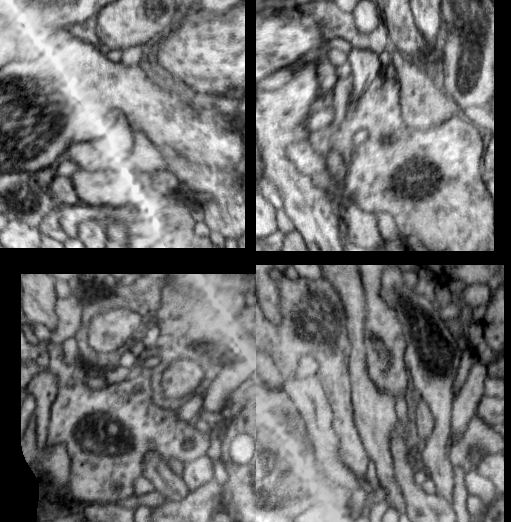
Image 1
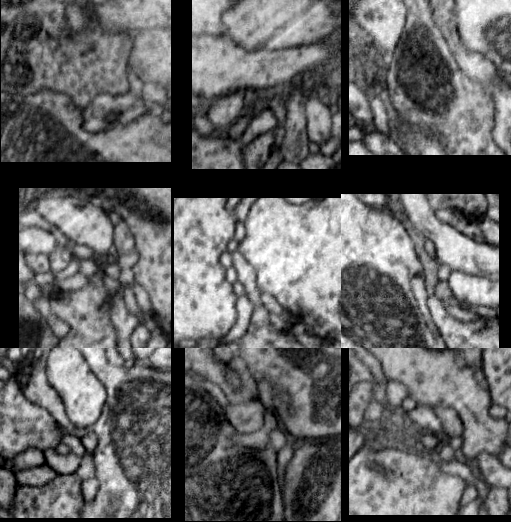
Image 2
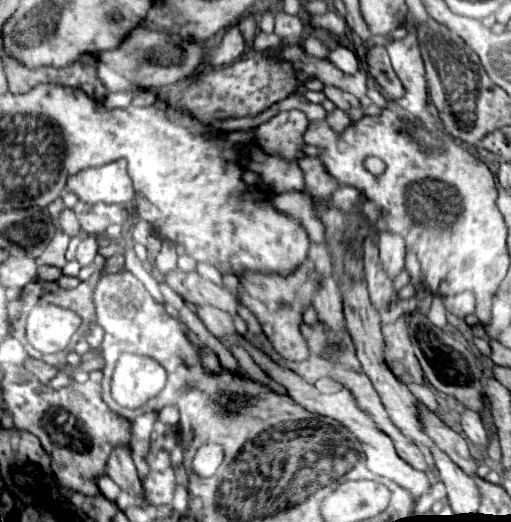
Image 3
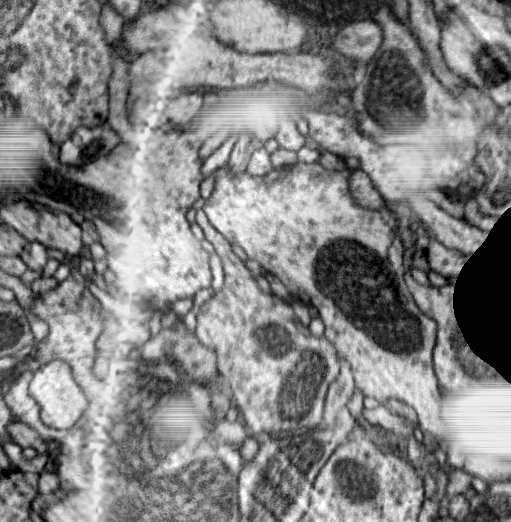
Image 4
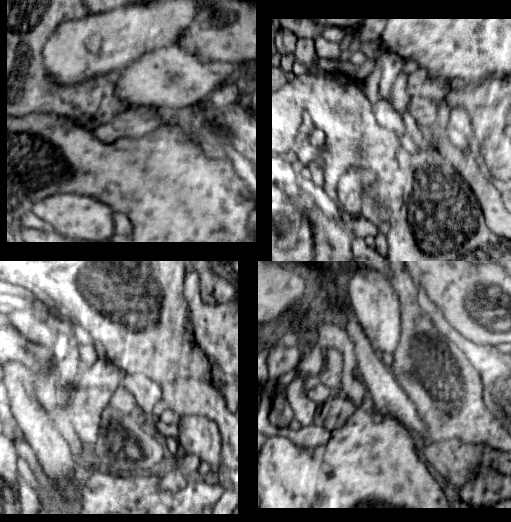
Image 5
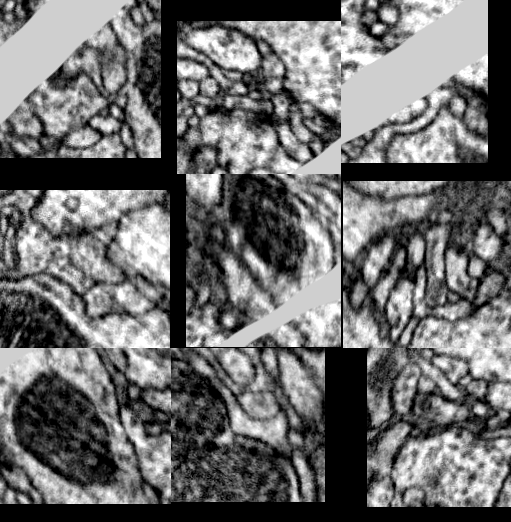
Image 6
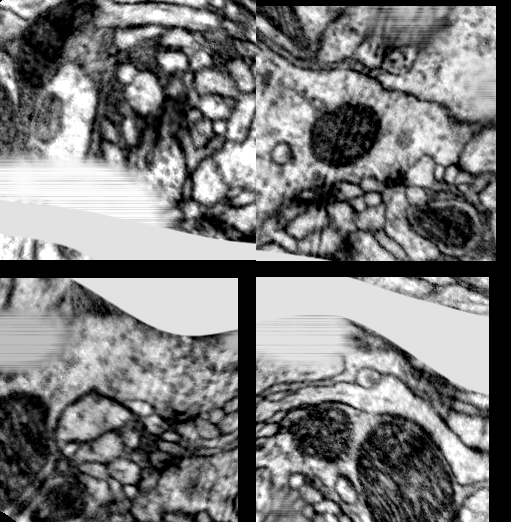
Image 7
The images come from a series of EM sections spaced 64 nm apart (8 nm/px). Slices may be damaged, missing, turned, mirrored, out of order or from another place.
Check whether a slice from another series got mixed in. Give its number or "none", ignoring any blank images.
none

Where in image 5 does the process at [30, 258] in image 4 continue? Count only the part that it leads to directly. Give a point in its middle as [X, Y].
[305, 52]

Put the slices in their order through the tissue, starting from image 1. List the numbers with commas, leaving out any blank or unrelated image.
1, 3, 7, 5, 6, 2, 4

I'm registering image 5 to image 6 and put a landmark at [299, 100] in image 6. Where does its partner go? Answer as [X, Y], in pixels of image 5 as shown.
[400, 53]

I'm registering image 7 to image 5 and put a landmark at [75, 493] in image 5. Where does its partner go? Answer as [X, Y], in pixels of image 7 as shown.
[472, 297]

